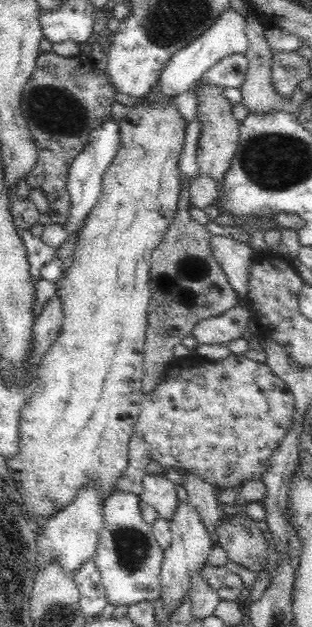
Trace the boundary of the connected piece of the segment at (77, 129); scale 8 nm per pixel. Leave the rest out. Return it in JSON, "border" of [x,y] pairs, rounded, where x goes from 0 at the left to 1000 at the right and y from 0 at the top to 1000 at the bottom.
{"border":[[[170,80],[131,83],[64,158],[71,185],[122,242],[119,262],[83,281],[83,292],[151,314],[154,343],[170,356],[202,359],[224,343],[224,313],[212,289],[228,260],[279,231],[288,214],[353,183],[356,164],[378,158],[340,115],[304,105],[295,89],[253,85],[196,91]]]}

